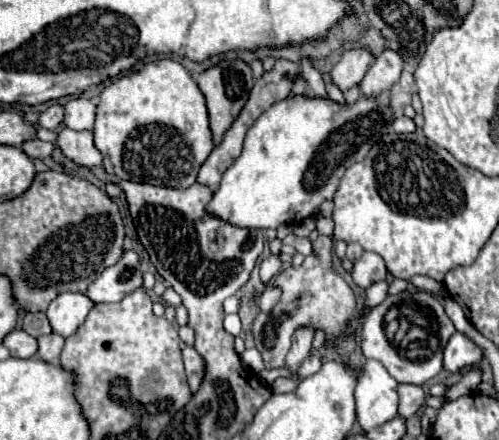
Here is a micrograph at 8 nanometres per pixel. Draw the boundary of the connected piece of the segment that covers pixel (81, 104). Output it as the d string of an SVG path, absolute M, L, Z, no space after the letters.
M75 97L67 101L65 105L65 127L83 131L83 129L93 129L95 121L95 105L93 101L85 97Z

